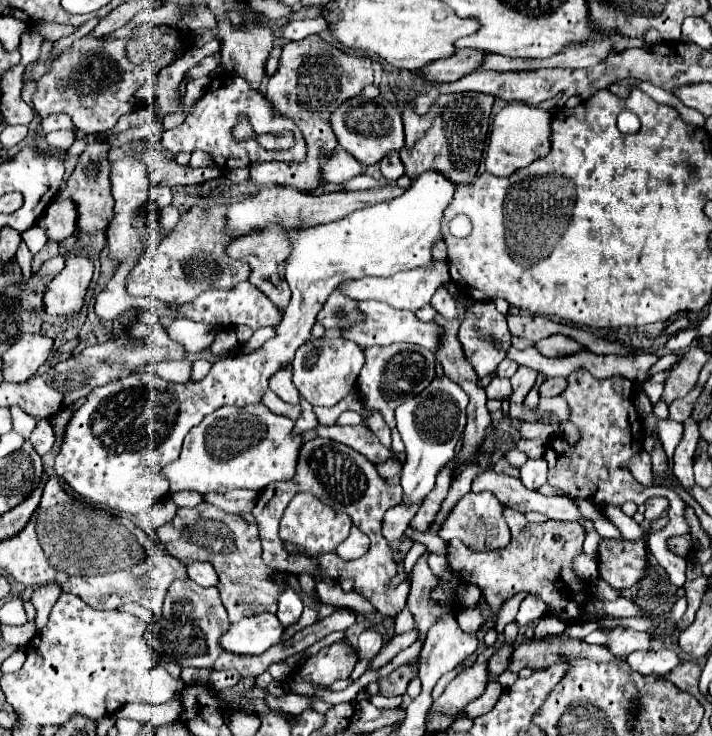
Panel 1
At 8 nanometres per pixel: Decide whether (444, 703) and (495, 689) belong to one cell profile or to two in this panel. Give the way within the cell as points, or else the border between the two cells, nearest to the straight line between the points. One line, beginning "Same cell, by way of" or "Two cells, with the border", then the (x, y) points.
Two cells, with the border (461, 712), (467, 704), (476, 700), (485, 692), (489, 680)

